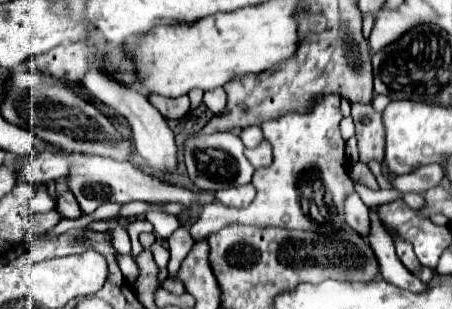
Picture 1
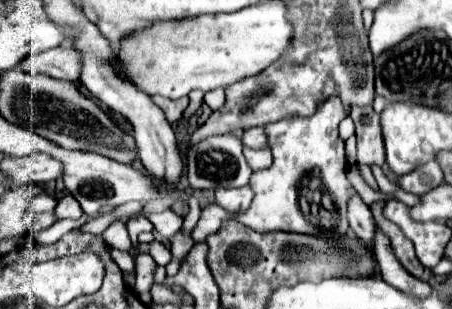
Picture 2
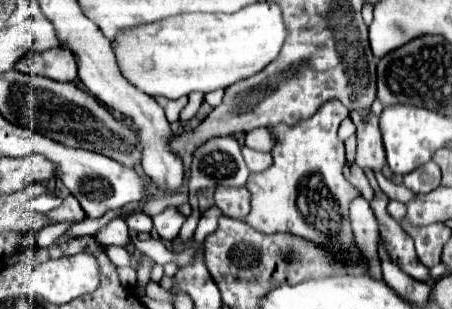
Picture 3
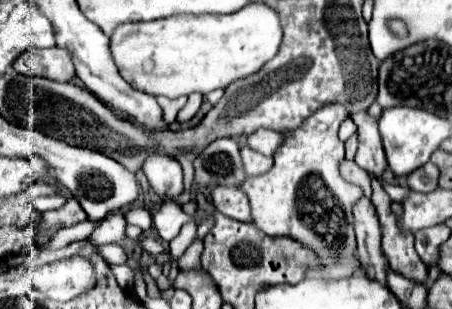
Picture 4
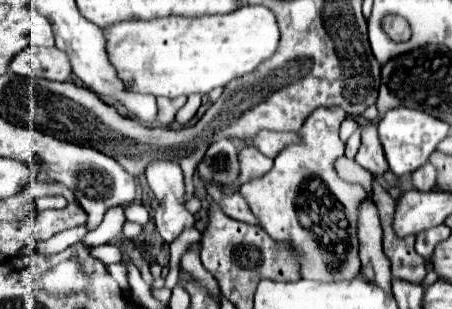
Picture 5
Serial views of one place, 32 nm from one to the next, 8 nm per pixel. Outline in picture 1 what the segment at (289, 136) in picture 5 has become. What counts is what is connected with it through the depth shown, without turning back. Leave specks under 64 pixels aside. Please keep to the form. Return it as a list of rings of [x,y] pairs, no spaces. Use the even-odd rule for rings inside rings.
[[[258,126],[242,128],[238,136],[240,136],[240,140],[244,142],[244,146],[246,146],[246,148],[254,148],[254,146],[258,146],[258,144],[260,144],[260,140],[264,138],[264,136],[262,136],[262,130],[260,130]]]

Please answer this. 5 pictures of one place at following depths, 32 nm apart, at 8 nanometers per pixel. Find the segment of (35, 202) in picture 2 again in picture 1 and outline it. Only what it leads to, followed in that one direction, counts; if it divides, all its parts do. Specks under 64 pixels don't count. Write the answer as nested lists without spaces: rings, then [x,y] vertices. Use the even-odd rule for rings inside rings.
[[[38,186],[36,192],[34,192],[34,196],[30,198],[30,210],[32,210],[32,212],[48,212],[48,210],[52,210],[54,206],[56,206],[54,198],[46,192],[46,188]]]

